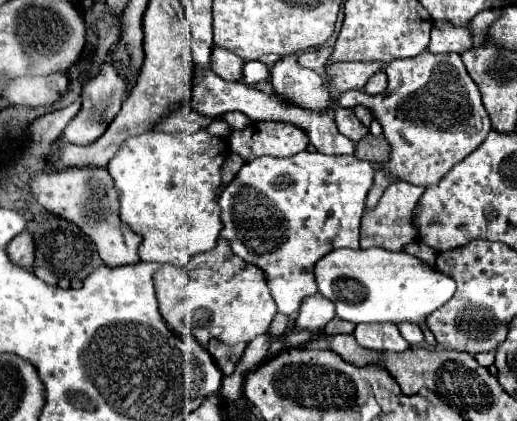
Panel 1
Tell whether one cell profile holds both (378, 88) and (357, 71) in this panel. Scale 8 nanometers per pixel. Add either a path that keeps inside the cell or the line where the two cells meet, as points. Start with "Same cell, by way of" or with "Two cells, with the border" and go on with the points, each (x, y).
Two cells, with the border (364, 89), (364, 86), (366, 86), (368, 80), (372, 76), (374, 76), (374, 74), (377, 74), (381, 71), (385, 71)

